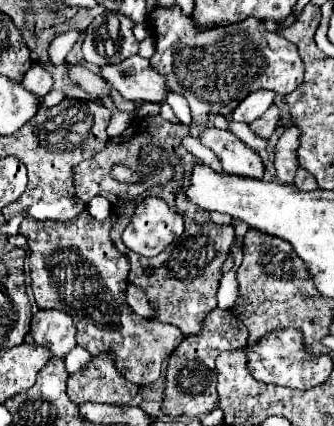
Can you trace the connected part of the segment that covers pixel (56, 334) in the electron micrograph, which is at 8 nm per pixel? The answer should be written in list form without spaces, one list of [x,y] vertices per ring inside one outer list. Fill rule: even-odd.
[[[39,310],[31,318],[31,336],[53,354],[67,354],[75,342],[75,324],[61,310]]]

